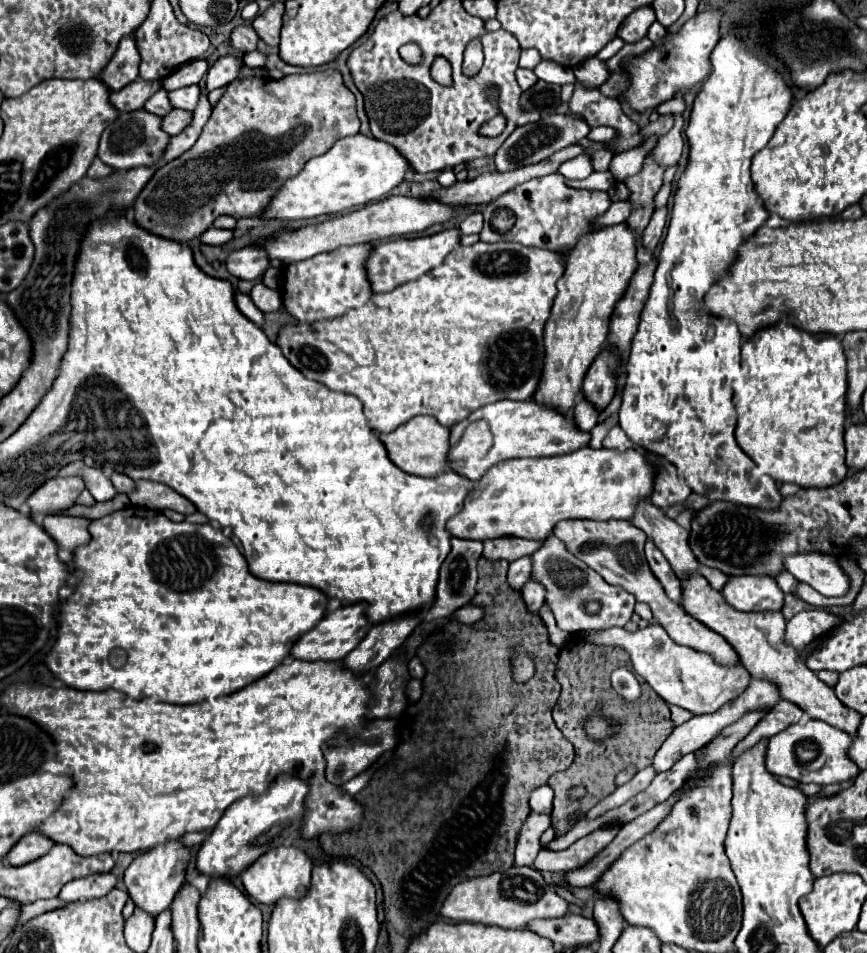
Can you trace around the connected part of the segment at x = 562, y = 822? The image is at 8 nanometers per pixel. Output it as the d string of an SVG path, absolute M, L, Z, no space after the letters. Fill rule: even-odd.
M572 638L560 652L560 660L558 660L558 670L556 670L556 678L562 684L562 692L560 698L552 710L554 714L554 722L560 728L560 732L564 734L564 738L568 738L574 744L574 762L568 770L552 774L552 778L548 780L548 786L554 790L554 812L552 812L552 826L558 832L568 832L568 828L572 828L574 824L568 820L572 812L580 812L586 814L592 806L596 806L602 798L606 798L606 794L612 794L616 790L614 778L620 770L628 768L630 764L644 768L646 766L646 756L654 756L658 752L658 748L662 746L662 742L672 734L672 722L668 706L666 704L652 704L654 708L650 710L650 702L664 702L660 700L660 696L654 694L654 690L650 686L642 684L642 694L636 702L628 702L624 700L620 694L614 692L614 688L610 686L610 674L614 672L614 668L632 668L630 656L624 648L596 648L592 644L584 644L578 638ZM636 704L648 704L646 714L640 712L636 714ZM592 712L604 712L610 720L618 722L620 732L612 738L606 738L602 742L592 742L584 736L584 728L582 722L586 720L588 714ZM574 786L584 786L586 794L582 798L572 798L570 790Z

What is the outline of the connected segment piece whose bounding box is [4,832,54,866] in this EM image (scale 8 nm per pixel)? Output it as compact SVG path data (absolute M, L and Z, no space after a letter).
M28 832L12 846L12 850L4 856L4 862L8 862L10 866L22 866L36 860L40 854L46 854L52 846L54 842L48 840L46 836L38 832Z

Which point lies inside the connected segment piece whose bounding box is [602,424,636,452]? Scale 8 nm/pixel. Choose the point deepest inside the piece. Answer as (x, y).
(616, 439)

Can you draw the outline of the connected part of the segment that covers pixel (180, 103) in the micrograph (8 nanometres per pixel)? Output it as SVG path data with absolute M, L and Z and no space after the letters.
M186 86L186 88L180 88L180 90L168 92L168 100L170 100L172 108L194 110L198 94L200 94L200 86Z

